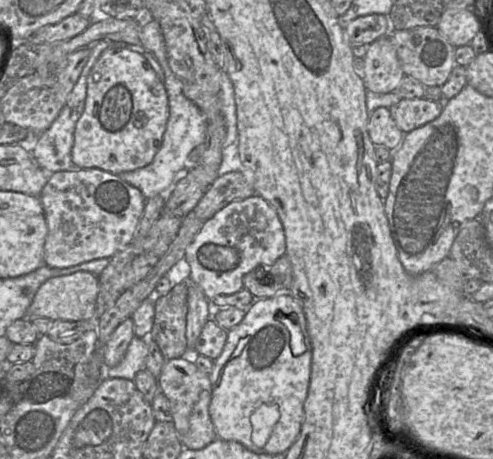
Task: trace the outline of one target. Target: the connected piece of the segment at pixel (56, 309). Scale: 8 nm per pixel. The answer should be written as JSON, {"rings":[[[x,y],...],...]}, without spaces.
{"rings":[[[76,272],[69,276],[50,278],[38,289],[25,318],[43,317],[52,321],[93,321],[96,323],[96,299],[98,292],[98,277],[89,272]]]}

